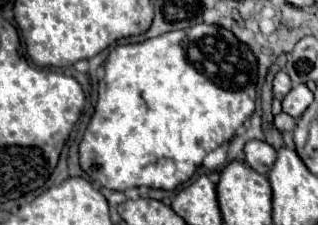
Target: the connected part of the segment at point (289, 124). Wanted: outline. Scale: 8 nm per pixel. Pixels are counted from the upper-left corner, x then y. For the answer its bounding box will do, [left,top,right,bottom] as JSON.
[274,113,296,133]

